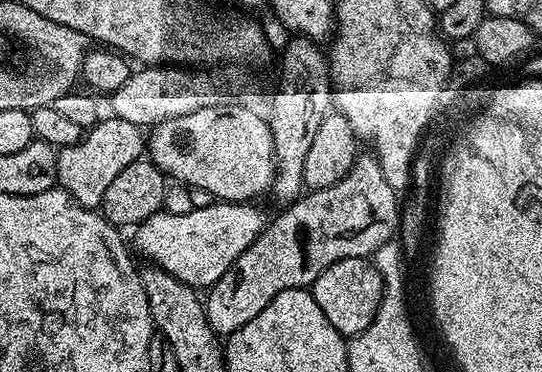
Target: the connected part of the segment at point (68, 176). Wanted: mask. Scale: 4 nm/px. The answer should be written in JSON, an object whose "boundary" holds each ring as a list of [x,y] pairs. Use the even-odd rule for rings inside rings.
{"boundary":[[[116,119],[107,123],[101,121],[87,128],[77,143],[57,150],[57,177],[59,190],[66,192],[71,199],[83,207],[99,208],[106,188],[114,177],[130,165],[130,161],[141,158],[146,151],[146,135],[138,125],[130,121]]]}

